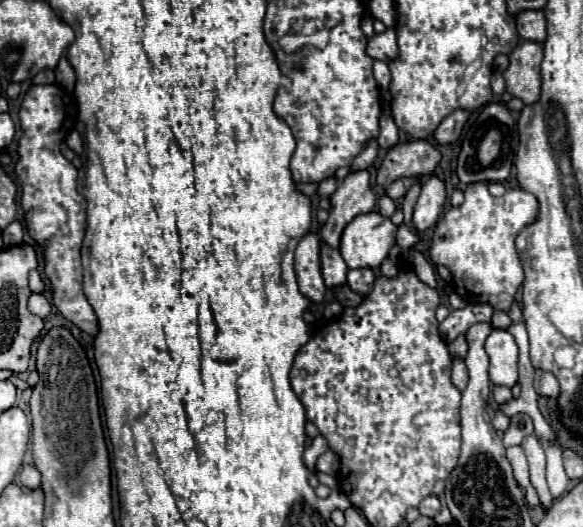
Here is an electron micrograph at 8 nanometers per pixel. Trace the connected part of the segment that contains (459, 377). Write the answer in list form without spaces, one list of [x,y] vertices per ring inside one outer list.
[[[453,359],[453,383],[461,391],[467,387],[467,365],[463,359]]]

